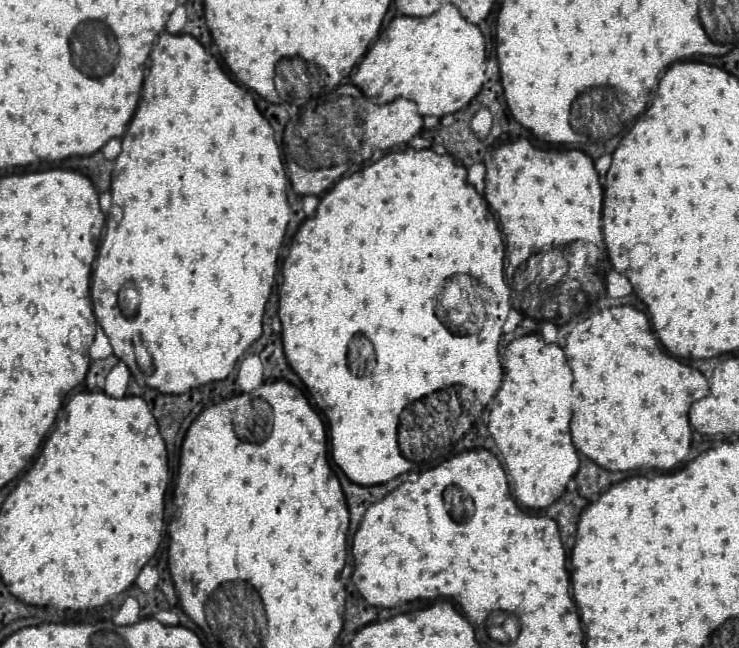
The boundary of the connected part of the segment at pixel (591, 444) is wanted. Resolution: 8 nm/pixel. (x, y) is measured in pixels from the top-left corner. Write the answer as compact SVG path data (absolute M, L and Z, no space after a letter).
M611 308L591 316L569 336L567 360L575 376L571 436L577 450L597 466L619 472L639 468L668 472L681 465L693 442L689 410L697 398L707 396L709 382L701 372L679 362L661 348L643 312L635 308Z

